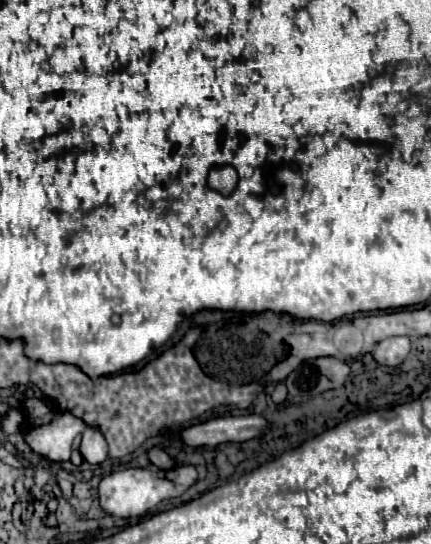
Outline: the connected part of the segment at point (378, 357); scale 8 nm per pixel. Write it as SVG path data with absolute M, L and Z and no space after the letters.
M389 337L375 345L373 357L377 363L387 367L399 367L411 351L409 337Z

